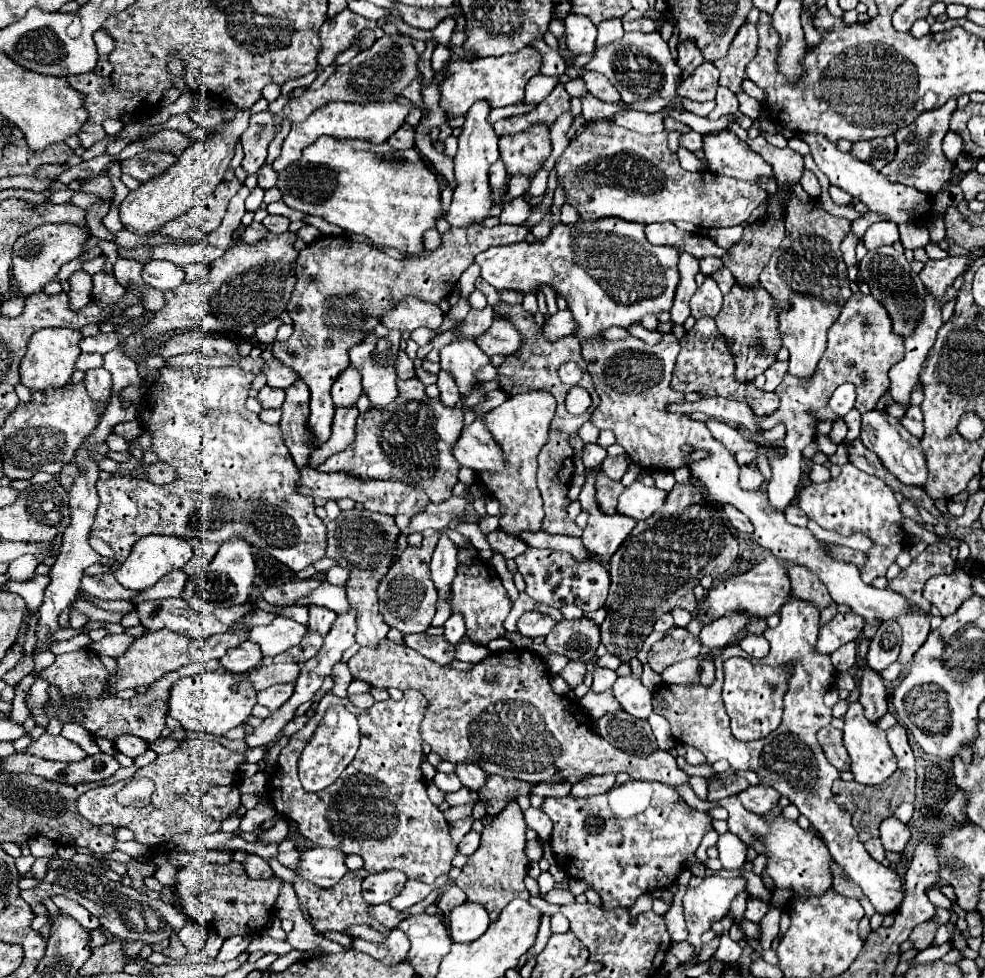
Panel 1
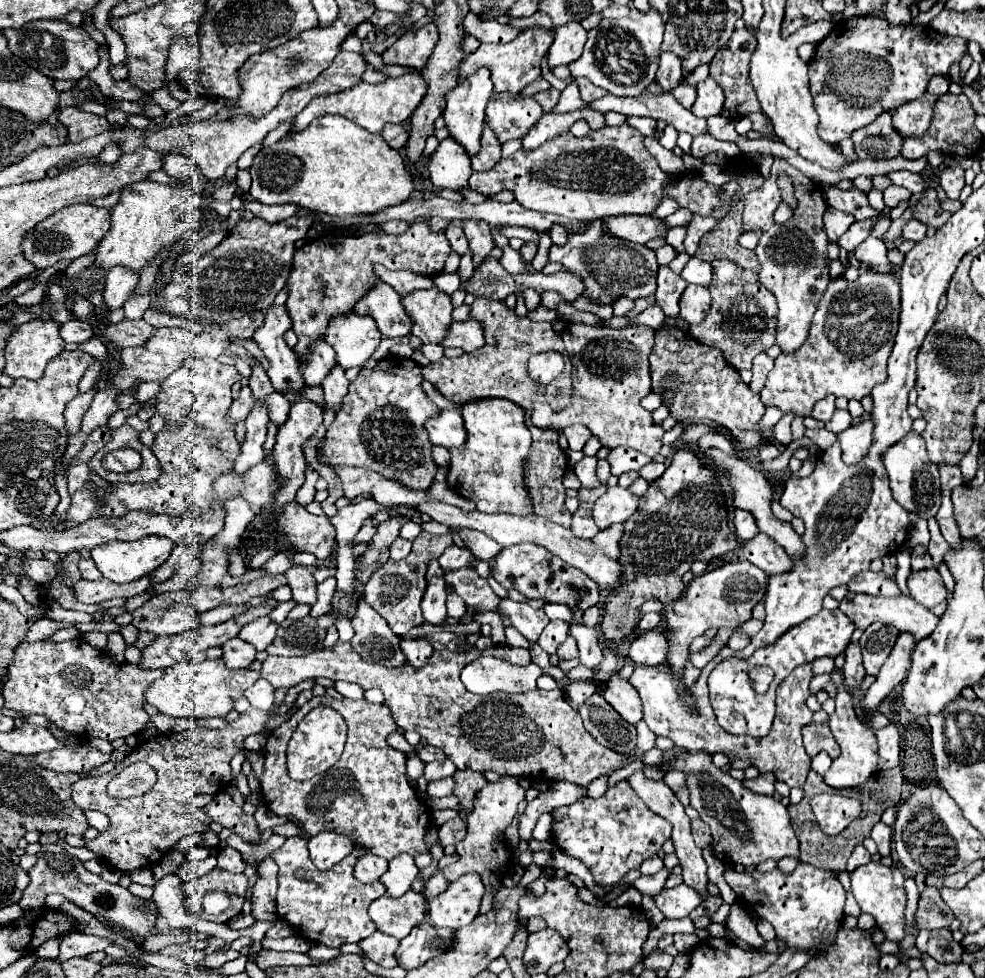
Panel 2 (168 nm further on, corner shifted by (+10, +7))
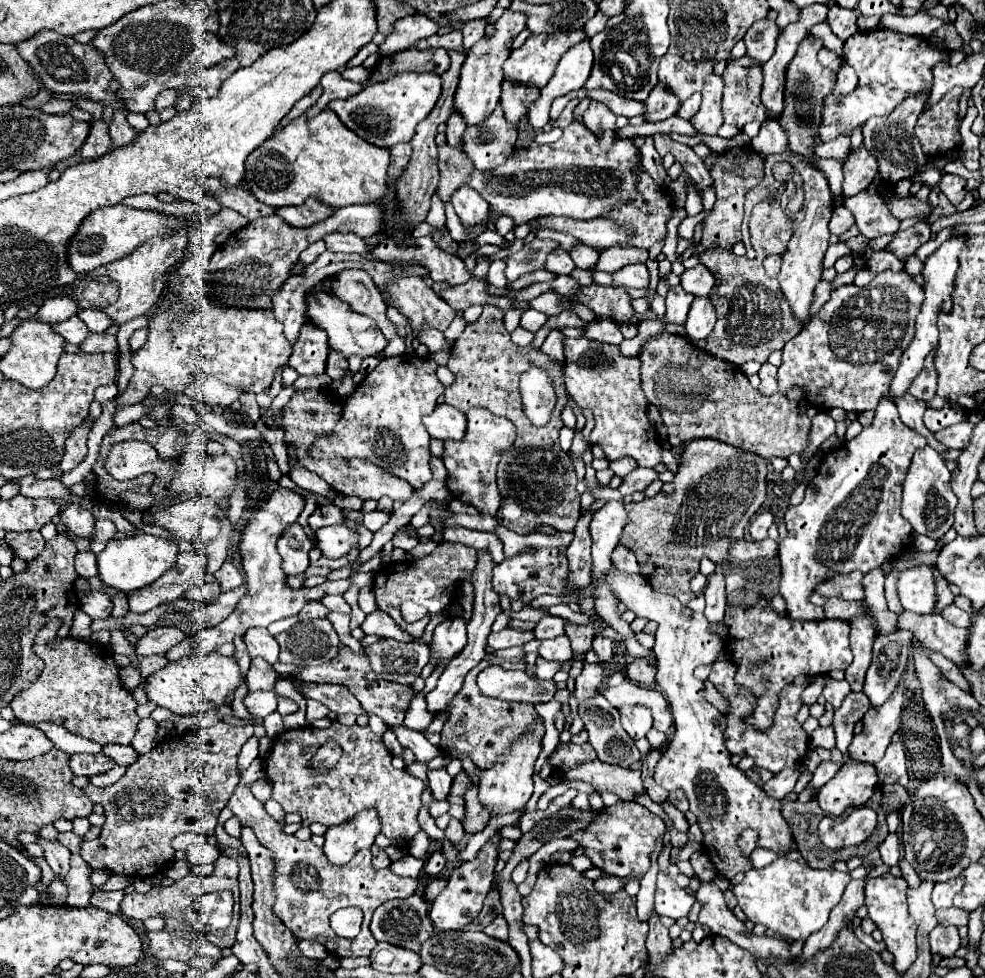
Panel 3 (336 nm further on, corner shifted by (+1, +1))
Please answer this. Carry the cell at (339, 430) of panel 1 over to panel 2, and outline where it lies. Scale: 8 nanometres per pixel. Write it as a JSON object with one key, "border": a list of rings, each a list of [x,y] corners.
{"border":[[[336,366],[336,370],[332,370],[332,374],[328,374],[328,378],[324,378],[322,390],[324,390],[324,408],[338,412],[344,396],[348,394],[348,380],[340,366]]]}

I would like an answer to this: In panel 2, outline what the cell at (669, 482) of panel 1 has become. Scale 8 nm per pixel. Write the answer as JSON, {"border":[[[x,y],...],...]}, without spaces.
{"border":[[[648,462],[644,468],[640,468],[640,476],[646,478],[648,482],[654,482],[656,478],[662,476],[662,472],[666,470],[664,464],[656,464],[656,462]]]}

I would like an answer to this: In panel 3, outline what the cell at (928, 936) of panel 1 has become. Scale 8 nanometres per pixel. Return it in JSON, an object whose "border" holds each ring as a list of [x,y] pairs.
{"border":[[[945,908],[937,910],[937,922],[941,926],[967,926],[969,914],[961,908]]]}

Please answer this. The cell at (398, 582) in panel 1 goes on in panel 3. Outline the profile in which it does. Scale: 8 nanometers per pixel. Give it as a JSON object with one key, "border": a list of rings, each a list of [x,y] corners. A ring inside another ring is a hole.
{"border":[[[441,542],[429,556],[425,556],[421,560],[405,560],[405,562],[383,566],[381,570],[377,570],[375,582],[373,582],[373,592],[377,596],[377,604],[385,614],[389,614],[395,620],[395,624],[401,630],[409,632],[415,640],[419,640],[425,632],[425,626],[429,624],[429,618],[437,612],[443,612],[449,604],[453,604],[457,600],[457,590],[461,588],[463,580],[473,572],[475,564],[477,564],[475,548],[469,548],[459,542]],[[403,600],[413,600],[417,604],[423,604],[429,610],[429,614],[413,624],[403,622],[401,612],[399,612],[399,604]]]}

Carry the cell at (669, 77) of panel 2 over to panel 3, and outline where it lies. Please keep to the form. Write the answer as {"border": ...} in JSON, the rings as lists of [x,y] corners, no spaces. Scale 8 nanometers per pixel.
{"border":[[[661,84],[657,88],[653,88],[653,92],[649,94],[649,98],[643,104],[645,104],[643,116],[647,118],[647,122],[665,120],[665,118],[673,116],[679,108],[679,100],[673,94],[665,92],[665,88],[661,88]]]}

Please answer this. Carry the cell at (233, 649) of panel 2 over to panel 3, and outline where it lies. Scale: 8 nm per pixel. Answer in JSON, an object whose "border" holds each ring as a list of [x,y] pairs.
{"border":[[[253,660],[245,682],[249,684],[249,690],[273,690],[277,678],[279,674],[271,664],[265,664],[265,660]]]}

